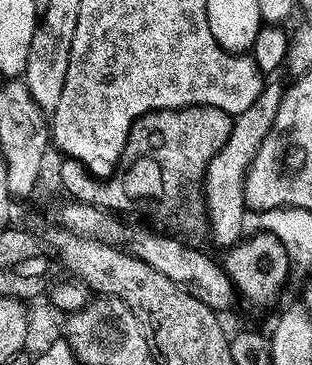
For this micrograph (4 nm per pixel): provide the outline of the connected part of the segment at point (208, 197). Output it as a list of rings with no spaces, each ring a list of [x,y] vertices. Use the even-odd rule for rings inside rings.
[[[280,72],[268,73],[265,77],[264,87],[255,103],[246,111],[234,118],[232,131],[225,147],[212,157],[203,178],[203,197],[206,206],[209,235],[214,241],[223,246],[223,249],[232,248],[242,238],[242,231],[247,215],[246,201],[244,199],[244,183],[246,172],[256,157],[257,151],[263,146],[265,136],[272,129],[276,121],[277,107],[283,98],[285,88],[281,83]]]

